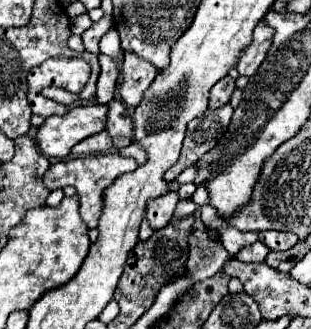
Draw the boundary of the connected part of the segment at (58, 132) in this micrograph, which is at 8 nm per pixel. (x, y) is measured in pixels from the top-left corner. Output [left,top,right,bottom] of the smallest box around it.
[37,105,105,159]

